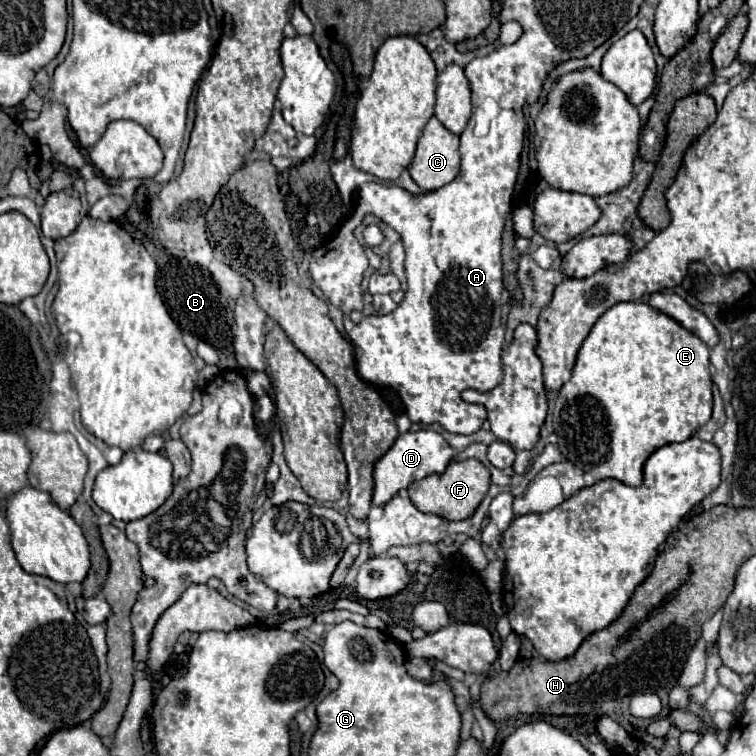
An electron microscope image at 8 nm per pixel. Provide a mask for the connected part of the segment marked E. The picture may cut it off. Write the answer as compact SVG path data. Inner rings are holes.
M620 302L620 304L614 304L592 326L590 334L586 336L584 344L580 346L580 352L578 352L578 358L576 358L576 364L574 364L574 370L572 370L572 378L560 388L558 398L554 402L552 424L554 424L554 432L558 436L556 444L558 444L560 452L562 452L562 456L568 462L576 464L580 470L592 474L596 480L614 478L614 480L620 480L620 482L624 482L628 486L640 486L642 484L644 462L648 460L648 456L654 450L658 450L658 448L662 448L666 444L672 444L672 442L688 440L690 436L694 436L698 432L698 428L702 428L710 420L710 414L712 414L712 380L710 380L710 370L708 370L708 366L710 366L708 352L710 352L708 346L698 336L694 336L694 332L680 326L668 314L652 308L648 302Z

